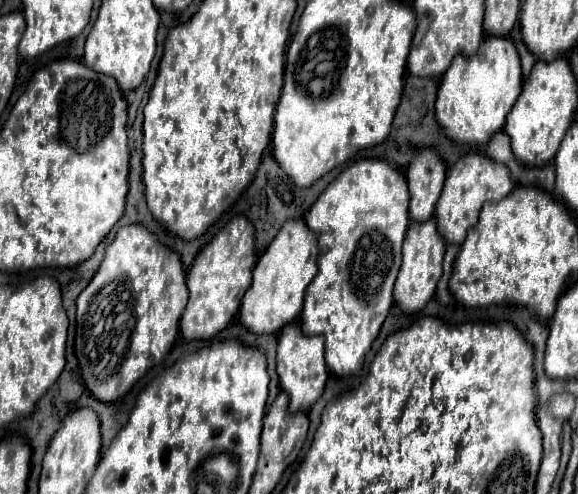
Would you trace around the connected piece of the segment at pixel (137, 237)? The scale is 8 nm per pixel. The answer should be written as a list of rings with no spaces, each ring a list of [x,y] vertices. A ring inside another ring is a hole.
[[[145,225],[121,227],[91,283],[77,297],[75,355],[95,399],[121,405],[143,373],[163,361],[177,337],[187,299],[179,255],[161,245]]]

